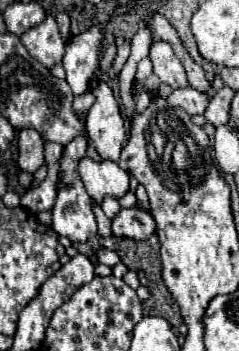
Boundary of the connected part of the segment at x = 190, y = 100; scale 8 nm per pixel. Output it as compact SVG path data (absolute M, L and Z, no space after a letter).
M183 88L183 90L173 90L169 96L167 96L167 102L171 106L179 106L183 110L187 110L189 116L195 116L195 114L203 114L209 100L205 94L197 92L195 88Z

